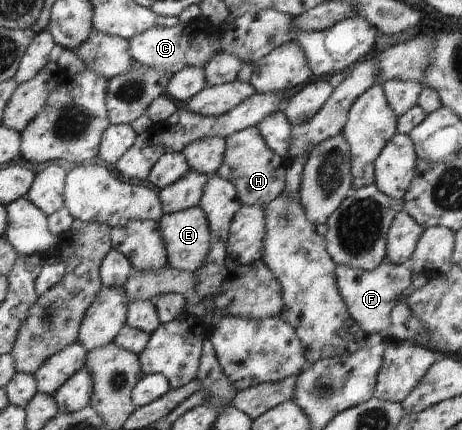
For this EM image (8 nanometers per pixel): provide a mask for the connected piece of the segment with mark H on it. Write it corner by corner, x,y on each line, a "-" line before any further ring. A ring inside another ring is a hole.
255,127
233,133
225,139
225,144
224,159
217,173
234,185
242,204
264,209
265,205
282,195
285,186
282,158
268,147

